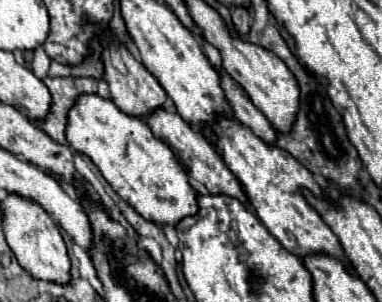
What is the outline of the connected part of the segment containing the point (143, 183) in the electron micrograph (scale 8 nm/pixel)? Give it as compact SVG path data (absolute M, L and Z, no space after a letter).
M80 94L68 110L66 140L76 152L90 156L110 186L146 220L176 226L184 216L198 212L198 192L190 186L172 150L152 134L142 118L128 116L112 100L100 94Z

